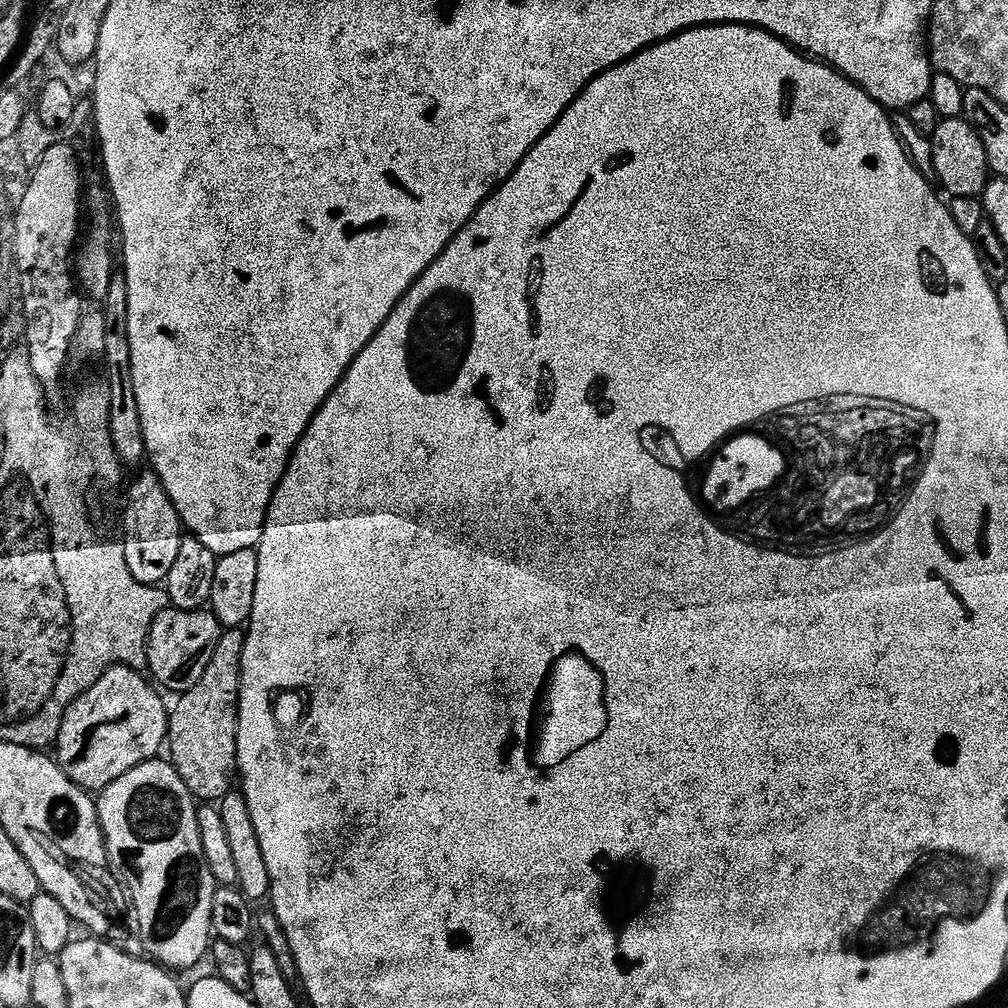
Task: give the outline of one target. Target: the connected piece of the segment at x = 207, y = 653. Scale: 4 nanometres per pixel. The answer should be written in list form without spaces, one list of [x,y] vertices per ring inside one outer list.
[[[169,606],[159,612],[149,628],[148,640],[146,642],[146,666],[148,670],[151,670],[155,678],[153,678],[153,681],[161,689],[166,688],[172,692],[176,692],[175,694],[188,692],[197,684],[198,679],[202,678],[202,674],[205,673],[206,666],[209,665],[214,648],[220,641],[223,631],[220,620],[208,608],[185,609]]]

